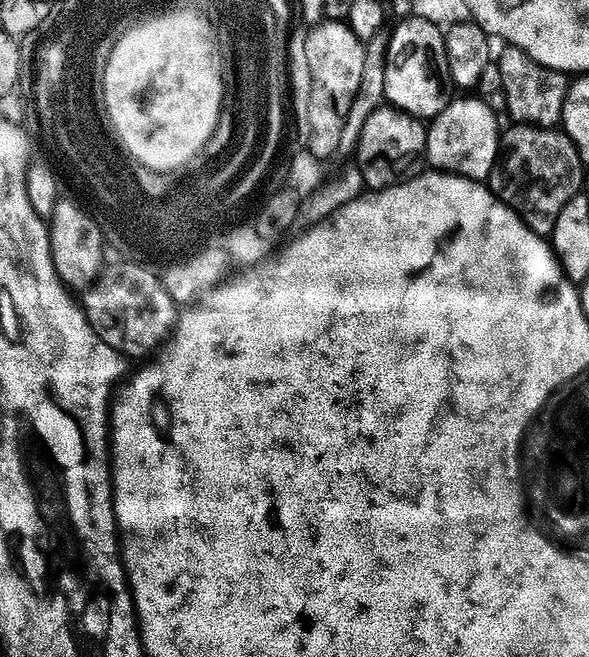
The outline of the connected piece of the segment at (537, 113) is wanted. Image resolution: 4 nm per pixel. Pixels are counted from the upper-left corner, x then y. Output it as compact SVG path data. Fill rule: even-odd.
M504 46L498 57L502 70L502 90L506 94L506 112L518 124L533 124L539 128L554 128L560 124L562 102L566 102L569 77L558 69L540 65L521 49Z

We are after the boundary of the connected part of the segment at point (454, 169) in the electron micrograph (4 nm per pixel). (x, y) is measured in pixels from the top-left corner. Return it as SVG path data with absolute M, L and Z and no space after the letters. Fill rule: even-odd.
M464 94L461 98L451 100L437 116L431 117L427 125L428 137L426 138L426 160L433 169L442 172L451 172L453 176L465 176L471 180L487 181L496 157L500 154L500 137L502 124L499 124L498 113L490 108L487 99L475 100L472 94Z

